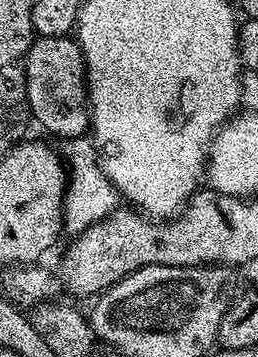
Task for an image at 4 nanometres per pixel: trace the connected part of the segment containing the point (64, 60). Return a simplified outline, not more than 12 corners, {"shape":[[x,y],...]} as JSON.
{"shape":[[72,36],[25,56],[32,120],[57,139],[90,128],[85,57]]}

